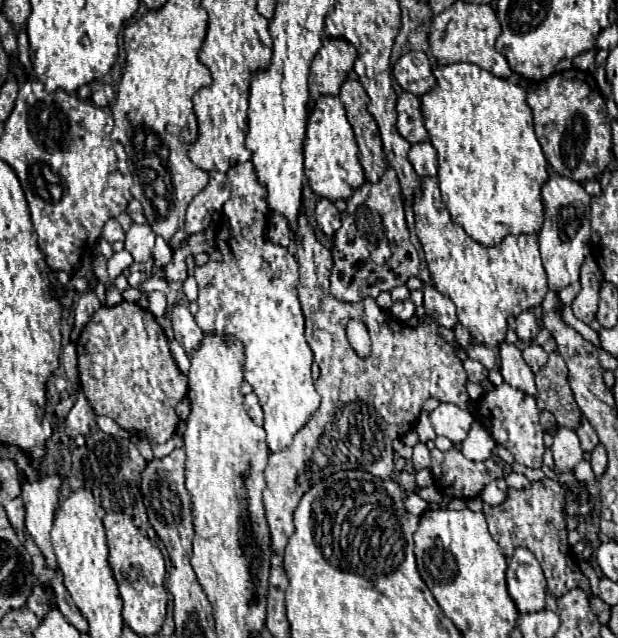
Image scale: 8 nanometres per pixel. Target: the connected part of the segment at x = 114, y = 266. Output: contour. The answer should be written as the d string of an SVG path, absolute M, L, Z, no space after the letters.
M124 249L120 253L114 253L110 259L108 259L108 275L110 279L116 279L124 269L128 269L132 265L132 255Z

